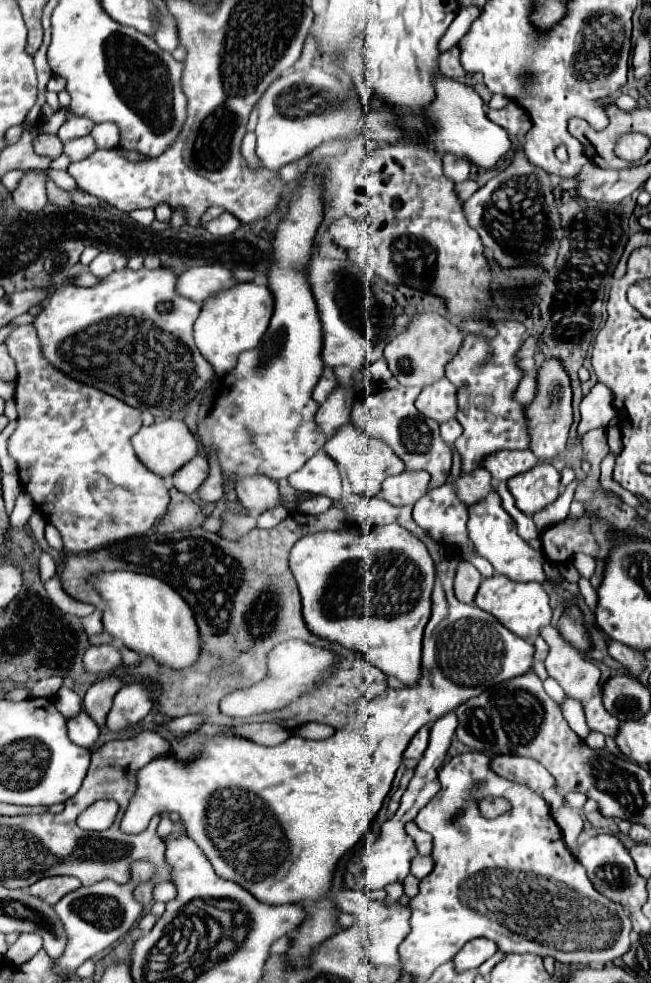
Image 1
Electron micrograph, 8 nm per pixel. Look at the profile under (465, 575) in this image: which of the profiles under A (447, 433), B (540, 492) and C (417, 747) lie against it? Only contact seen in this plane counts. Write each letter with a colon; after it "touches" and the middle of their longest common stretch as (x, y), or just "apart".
A: apart
B: apart
C: apart

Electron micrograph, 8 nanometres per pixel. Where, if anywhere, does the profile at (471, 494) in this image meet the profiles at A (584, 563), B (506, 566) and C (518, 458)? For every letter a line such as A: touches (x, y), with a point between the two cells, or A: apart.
A: apart
B: touches (482, 500)
C: touches (490, 474)

